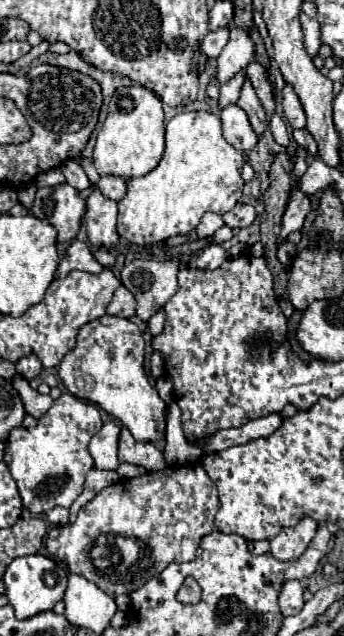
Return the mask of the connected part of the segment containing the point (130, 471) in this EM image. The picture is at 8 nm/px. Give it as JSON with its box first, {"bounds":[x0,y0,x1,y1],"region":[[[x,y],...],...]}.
{"bounds":[116,464,146,480],"region":[[[120,464],[116,472],[120,474],[120,478],[124,478],[124,480],[130,480],[130,478],[142,476],[142,474],[144,474],[146,470],[144,470],[142,466],[132,466],[132,464]]]}

